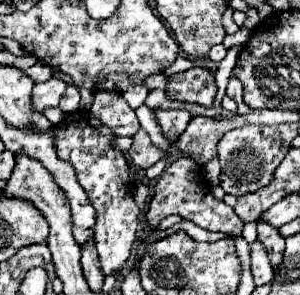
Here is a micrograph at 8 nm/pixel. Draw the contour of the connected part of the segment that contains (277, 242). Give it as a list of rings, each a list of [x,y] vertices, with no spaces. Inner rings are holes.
[[[258,220],[258,240],[268,250],[270,264],[274,268],[278,268],[282,264],[282,254],[284,254],[284,238],[278,232],[278,228],[268,226],[268,222],[264,222],[264,220]]]

